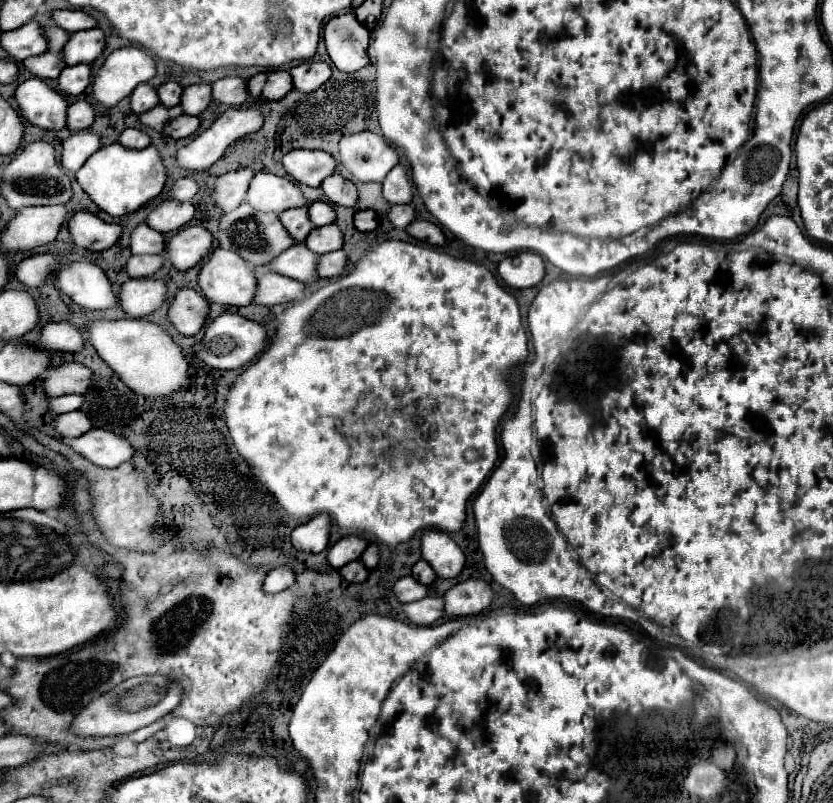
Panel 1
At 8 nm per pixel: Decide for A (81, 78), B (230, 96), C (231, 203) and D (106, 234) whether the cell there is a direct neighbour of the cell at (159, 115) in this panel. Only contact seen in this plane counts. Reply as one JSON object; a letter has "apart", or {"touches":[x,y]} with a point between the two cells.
{"A":"apart","B":"apart","C":"apart","D":"apart"}

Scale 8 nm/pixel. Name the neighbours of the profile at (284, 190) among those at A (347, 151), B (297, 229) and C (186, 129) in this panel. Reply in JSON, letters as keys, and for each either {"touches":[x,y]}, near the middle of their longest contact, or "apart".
{"A":"apart","B":{"touches":[292,207]},"C":"apart"}

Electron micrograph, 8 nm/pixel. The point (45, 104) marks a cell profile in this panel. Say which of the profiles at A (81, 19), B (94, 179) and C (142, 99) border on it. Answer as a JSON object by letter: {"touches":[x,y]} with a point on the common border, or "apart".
{"A":"apart","B":"apart","C":"apart"}

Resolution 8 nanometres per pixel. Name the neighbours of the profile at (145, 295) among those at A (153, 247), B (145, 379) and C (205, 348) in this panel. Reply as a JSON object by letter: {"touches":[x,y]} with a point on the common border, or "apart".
{"A":"apart","B":{"touches":[135,317]},"C":"apart"}

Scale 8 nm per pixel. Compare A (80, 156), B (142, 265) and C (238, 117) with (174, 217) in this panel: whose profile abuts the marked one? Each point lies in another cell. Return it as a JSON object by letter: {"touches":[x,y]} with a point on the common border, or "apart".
{"A":"apart","B":"apart","C":"apart"}

